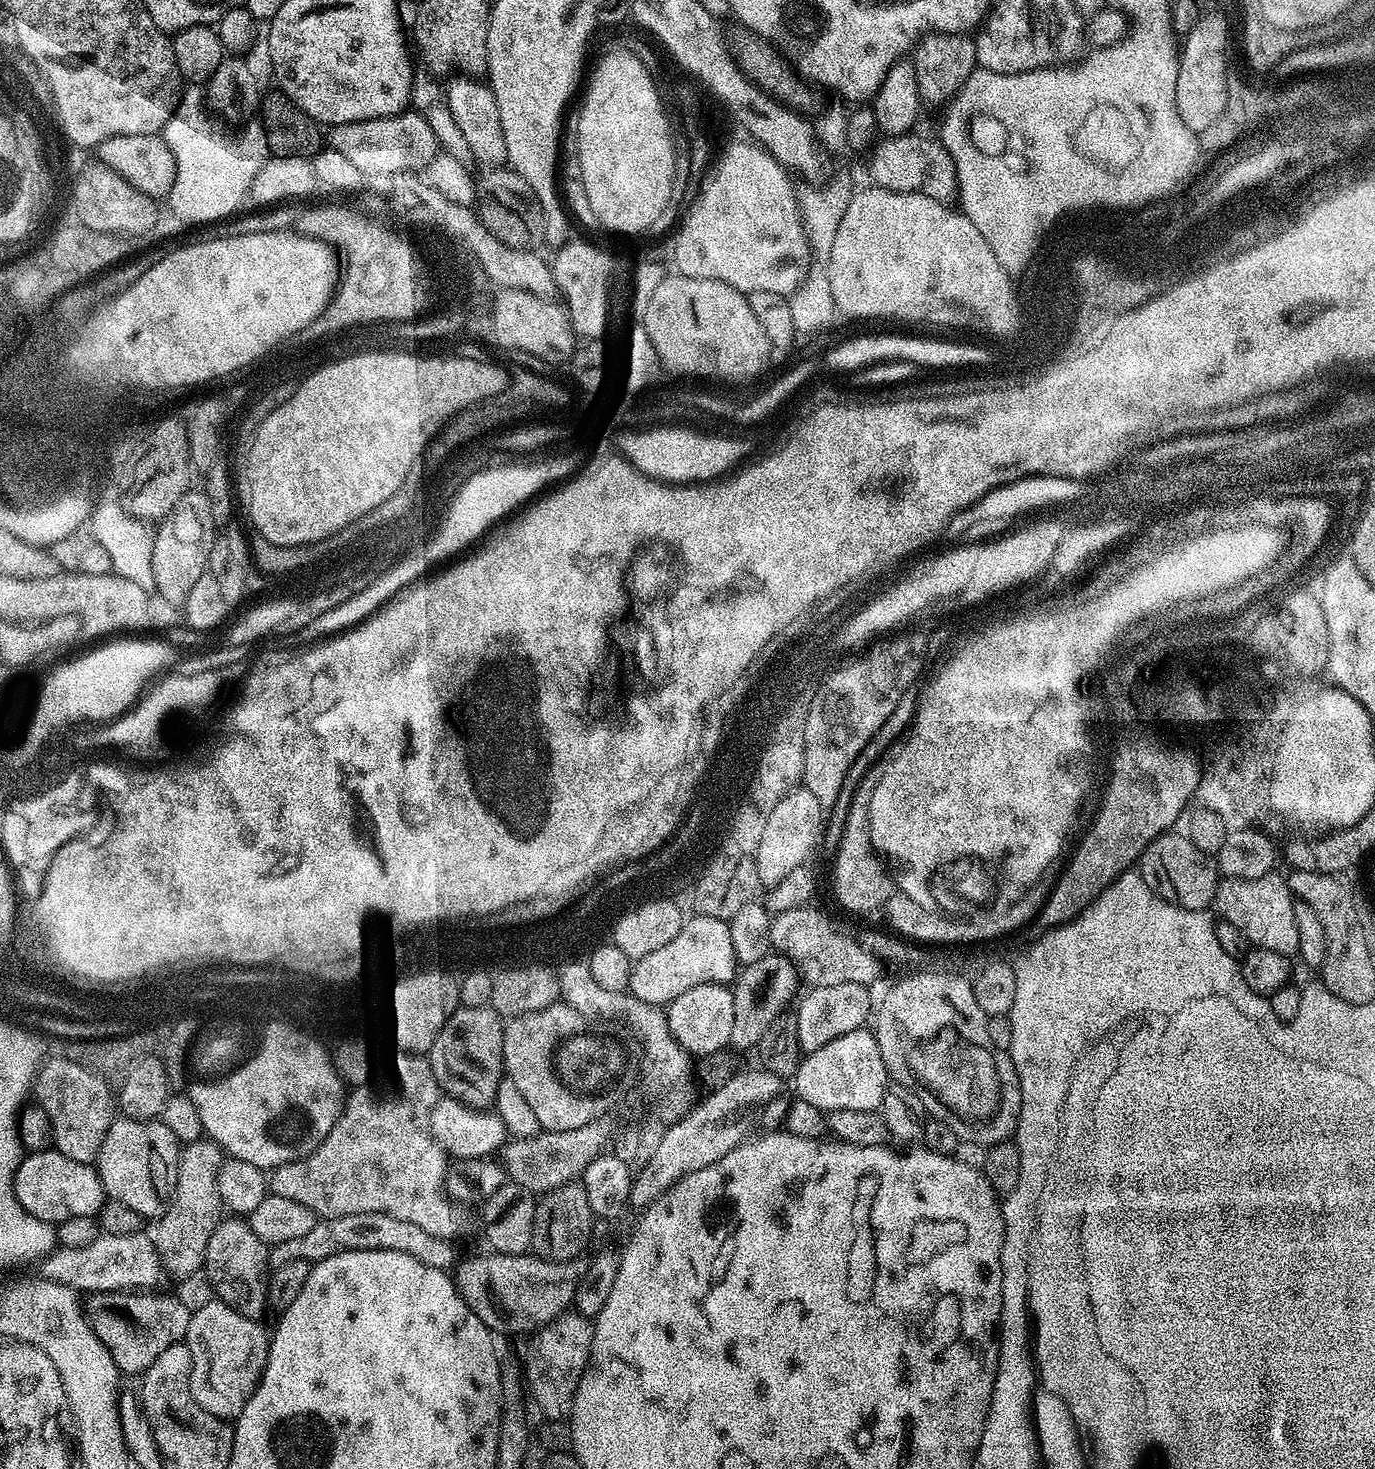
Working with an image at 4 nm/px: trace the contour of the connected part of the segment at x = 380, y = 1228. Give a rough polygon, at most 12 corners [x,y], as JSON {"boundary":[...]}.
{"boundary":[[394,1214],[313,1223],[276,1267],[401,1256],[448,1270],[453,1241]]}

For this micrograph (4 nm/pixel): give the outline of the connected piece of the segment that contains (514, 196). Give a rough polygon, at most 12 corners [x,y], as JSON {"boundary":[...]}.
{"boundary":[[496,166],[475,181],[482,226],[511,248],[543,245],[539,200]]}

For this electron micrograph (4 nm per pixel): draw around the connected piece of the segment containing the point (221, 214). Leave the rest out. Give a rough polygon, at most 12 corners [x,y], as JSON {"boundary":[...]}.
{"boundary":[[190,86],[163,128],[179,180],[155,235],[237,213],[270,151]]}

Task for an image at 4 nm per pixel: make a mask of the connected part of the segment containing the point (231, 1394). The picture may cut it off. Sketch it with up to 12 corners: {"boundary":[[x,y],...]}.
{"boundary":[[199,1305],[193,1391],[234,1420],[270,1362],[270,1337],[236,1308]]}

